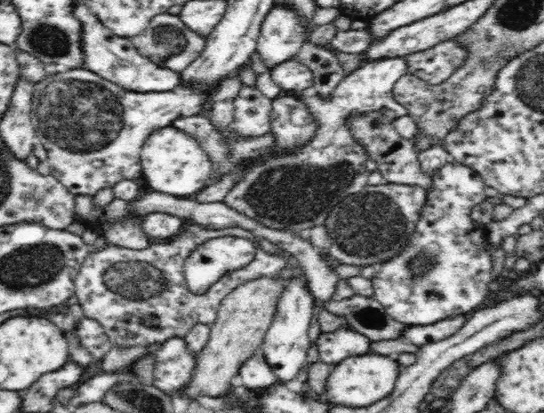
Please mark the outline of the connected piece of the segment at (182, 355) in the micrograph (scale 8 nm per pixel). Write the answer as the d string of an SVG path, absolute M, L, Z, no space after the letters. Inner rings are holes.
M171 337L161 343L161 348L155 353L155 366L153 370L153 385L167 395L177 395L185 385L189 385L195 369L195 357L187 349L184 338Z

